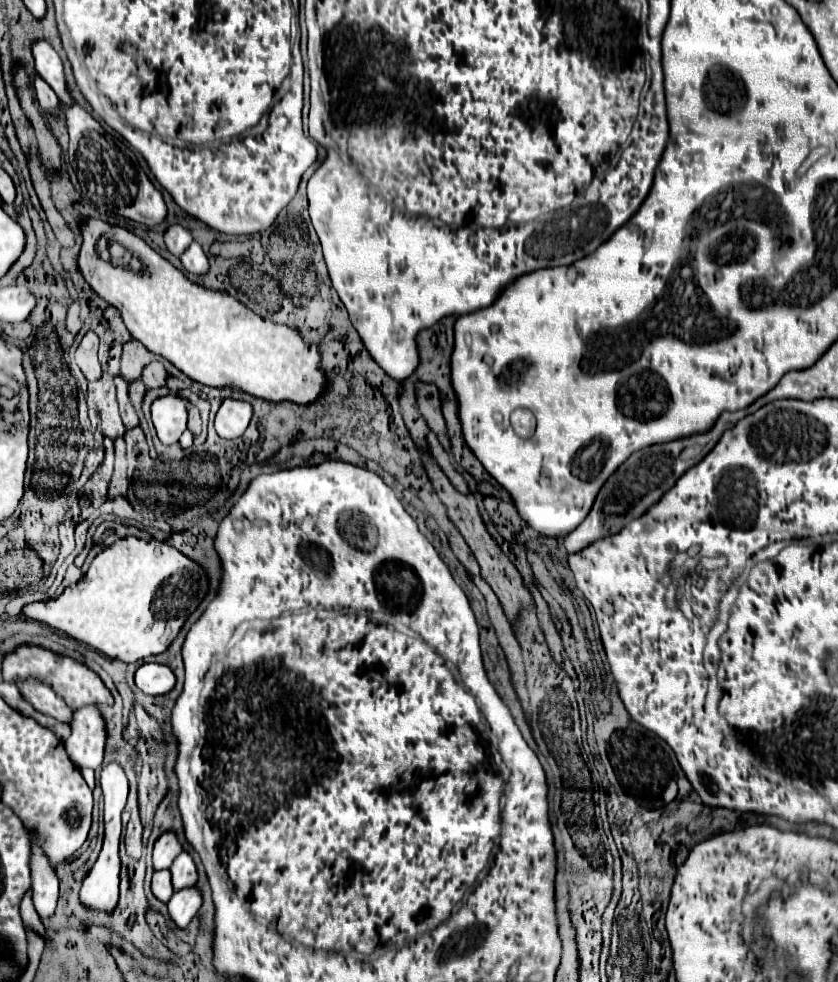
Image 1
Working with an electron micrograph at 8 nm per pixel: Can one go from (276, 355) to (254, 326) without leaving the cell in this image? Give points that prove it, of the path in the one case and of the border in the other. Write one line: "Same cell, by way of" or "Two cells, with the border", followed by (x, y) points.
Same cell, by way of (262, 341)

